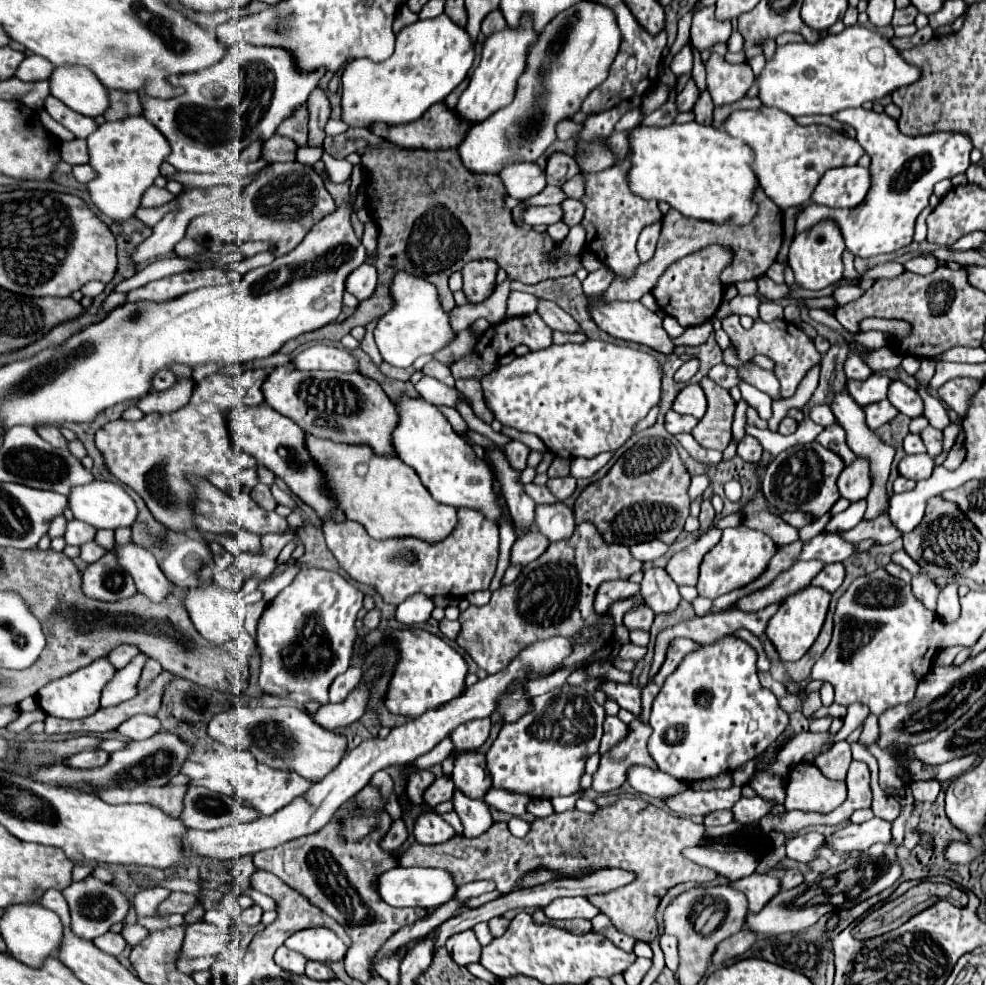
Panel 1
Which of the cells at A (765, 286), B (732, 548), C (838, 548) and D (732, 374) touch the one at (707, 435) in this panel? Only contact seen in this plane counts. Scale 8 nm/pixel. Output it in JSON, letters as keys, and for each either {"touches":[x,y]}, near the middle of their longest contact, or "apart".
{"A":"apart","B":"apart","C":"apart","D":{"touches":[717,384]}}

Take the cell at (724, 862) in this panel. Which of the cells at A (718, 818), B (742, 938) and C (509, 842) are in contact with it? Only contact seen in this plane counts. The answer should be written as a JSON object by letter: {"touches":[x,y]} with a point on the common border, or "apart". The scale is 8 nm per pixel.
{"A":"apart","B":"apart","C":{"touches":[695,862]}}

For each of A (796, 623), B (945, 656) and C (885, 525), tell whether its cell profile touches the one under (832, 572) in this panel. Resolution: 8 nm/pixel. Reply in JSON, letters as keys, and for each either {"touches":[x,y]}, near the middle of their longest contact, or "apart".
{"A":{"touches":[821,588]},"B":"apart","C":"apart"}

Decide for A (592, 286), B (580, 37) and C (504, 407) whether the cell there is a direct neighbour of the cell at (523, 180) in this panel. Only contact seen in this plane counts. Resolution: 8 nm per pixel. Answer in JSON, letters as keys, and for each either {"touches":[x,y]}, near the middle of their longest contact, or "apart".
{"A":"apart","B":{"touches":[515,161]},"C":"apart"}

